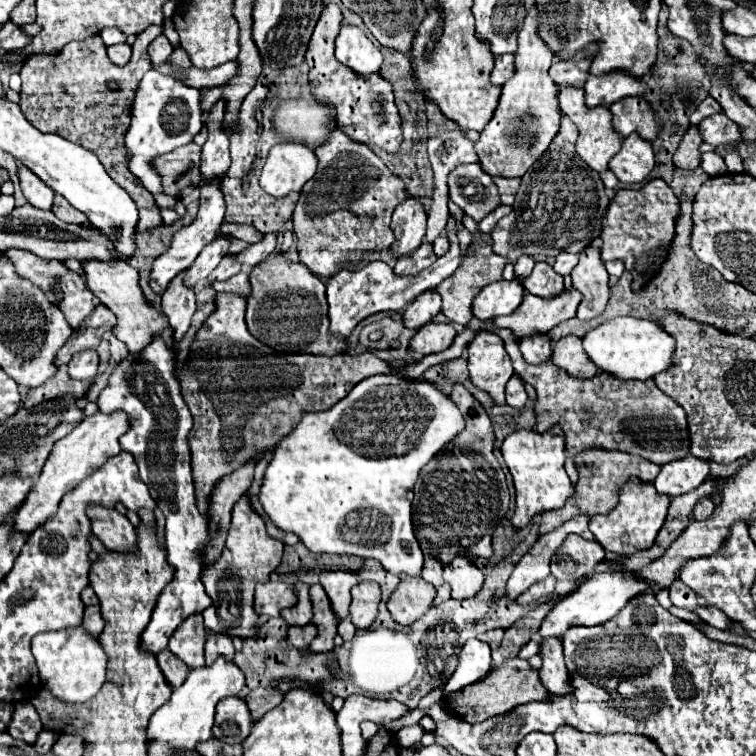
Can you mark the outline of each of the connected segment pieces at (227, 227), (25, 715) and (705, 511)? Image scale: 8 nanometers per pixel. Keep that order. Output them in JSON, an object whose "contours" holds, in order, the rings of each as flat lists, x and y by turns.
{"contours":[[[227,222,223,224,219,234,229,234,229,238,237,238,237,240,243,240,247,244,259,242,263,238,253,226,247,226,247,224,227,224]],[[17,702,7,732,9,732,13,738,25,740,27,744,35,744,37,734,39,734,41,730,43,730,43,724,41,724,39,714,37,714,37,710,33,708,33,704,31,704,31,702]],[[703,498,703,500,699,500,699,502,697,502,693,518,695,518,695,520,703,520,703,518,709,518,709,516,711,516,711,512,713,512,713,508,715,508,713,500,709,500,709,498]]]}

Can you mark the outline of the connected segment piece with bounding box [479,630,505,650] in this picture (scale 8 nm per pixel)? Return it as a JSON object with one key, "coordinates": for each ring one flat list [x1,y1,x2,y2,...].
{"coordinates":[[489,630,487,634,481,634,481,636,479,636,479,640,487,642,487,644,491,646,491,650,495,650,495,648,499,646,499,642,501,642,503,634,505,634,505,630]]}

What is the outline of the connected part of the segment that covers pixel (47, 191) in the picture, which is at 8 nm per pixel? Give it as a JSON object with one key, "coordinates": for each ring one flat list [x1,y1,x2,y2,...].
{"coordinates":[[19,164,19,182,21,182,21,190,27,198,29,204,33,204,35,208,41,210,51,210,55,192,49,186,43,186,43,182,39,182,39,178,35,178,35,174,31,174,31,170,27,170,27,166]]}

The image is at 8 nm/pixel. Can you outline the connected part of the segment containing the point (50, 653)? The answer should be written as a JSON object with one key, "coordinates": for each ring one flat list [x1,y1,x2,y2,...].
{"coordinates":[[83,626,37,634,31,642,31,650,37,660,43,686,65,702,87,702,99,692,105,682,109,658,99,640,91,636]]}

